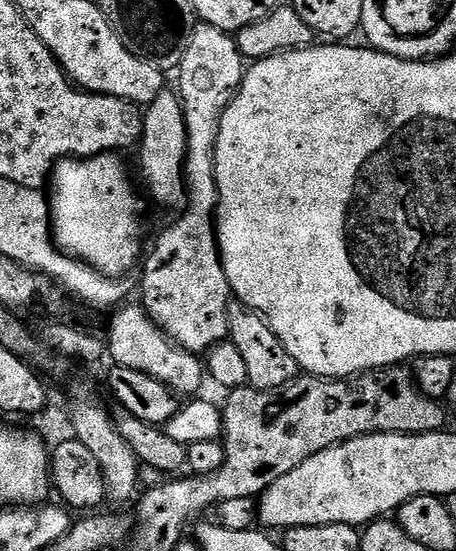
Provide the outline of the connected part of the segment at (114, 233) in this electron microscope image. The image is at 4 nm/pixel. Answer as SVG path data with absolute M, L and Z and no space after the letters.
M101 153L97 157L70 157L62 159L53 167L51 174L51 189L53 185L53 194L48 194L47 200L49 203L49 216L51 218L51 232L53 240L57 242L57 248L62 253L66 253L68 257L74 257L77 261L83 261L90 265L95 271L99 271L104 277L123 277L132 274L138 268L139 262L143 257L143 249L141 253L141 205L137 202L137 193L133 190L133 181L129 178L129 173L125 170L125 165L120 161L120 156L117 153Z

